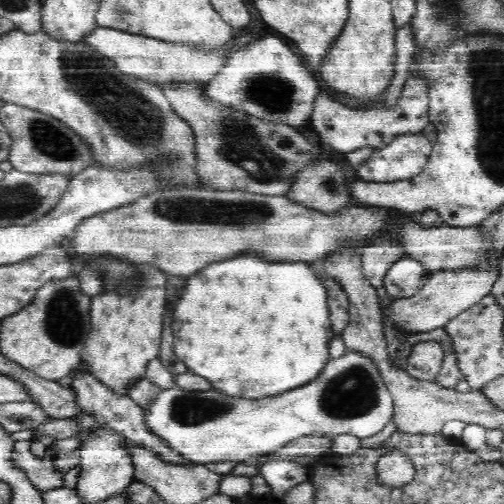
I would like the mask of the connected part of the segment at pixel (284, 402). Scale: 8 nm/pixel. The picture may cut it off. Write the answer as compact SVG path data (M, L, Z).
M347 350L340 358L331 358L323 369L324 374L316 382L290 390L288 394L275 394L276 398L256 399L256 402L242 397L230 397L214 389L188 391L174 385L160 390L156 398L148 404L144 410L144 424L148 425L148 431L160 437L168 448L184 455L189 461L205 464L222 460L242 461L250 456L274 452L303 436L318 434L333 438L339 434L351 434L362 439L380 432L393 418L392 395L370 357Z

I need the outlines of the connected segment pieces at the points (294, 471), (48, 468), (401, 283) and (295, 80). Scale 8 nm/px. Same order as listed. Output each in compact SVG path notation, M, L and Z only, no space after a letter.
M272 457L259 464L259 475L269 484L270 495L282 501L293 486L309 480L309 468L298 461Z
M15 441L12 446L12 464L24 472L39 491L64 487L64 473L58 471L46 456L35 457L30 451L31 441Z
M404 257L396 261L384 278L386 297L408 298L420 292L421 287L428 281L430 272L420 261Z
M266 36L260 38L256 42L252 42L251 46L245 47L244 50L238 50L229 54L230 60L217 71L217 74L204 85L204 97L210 103L220 103L224 107L240 110L256 116L268 122L286 122L287 127L302 128L310 122L314 110L314 102L316 102L318 92L322 86L316 82L312 68L306 68L302 58L280 38Z

